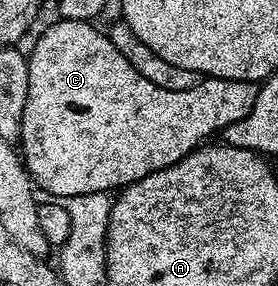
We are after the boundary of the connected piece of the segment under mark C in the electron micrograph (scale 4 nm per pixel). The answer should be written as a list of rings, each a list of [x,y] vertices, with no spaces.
[[[58,18],[57,23],[53,23],[37,39],[37,44],[33,47],[33,52],[28,52],[27,62],[29,65],[29,88],[27,89],[27,103],[23,109],[21,117],[21,138],[19,140],[19,154],[29,171],[29,178],[33,180],[38,188],[46,191],[46,196],[60,197],[62,200],[70,199],[76,195],[86,195],[87,193],[116,192],[122,187],[129,187],[135,181],[155,173],[159,169],[167,169],[171,165],[178,163],[183,157],[187,157],[196,151],[198,147],[206,142],[208,135],[224,132],[232,122],[241,122],[247,113],[251,113],[253,102],[257,96],[258,84],[247,81],[235,81],[234,79],[211,79],[202,78],[191,89],[159,89],[152,81],[147,81],[147,77],[139,77],[139,72],[131,66],[131,61],[111,45],[108,34],[101,31],[92,22],[71,21],[70,19]]]

